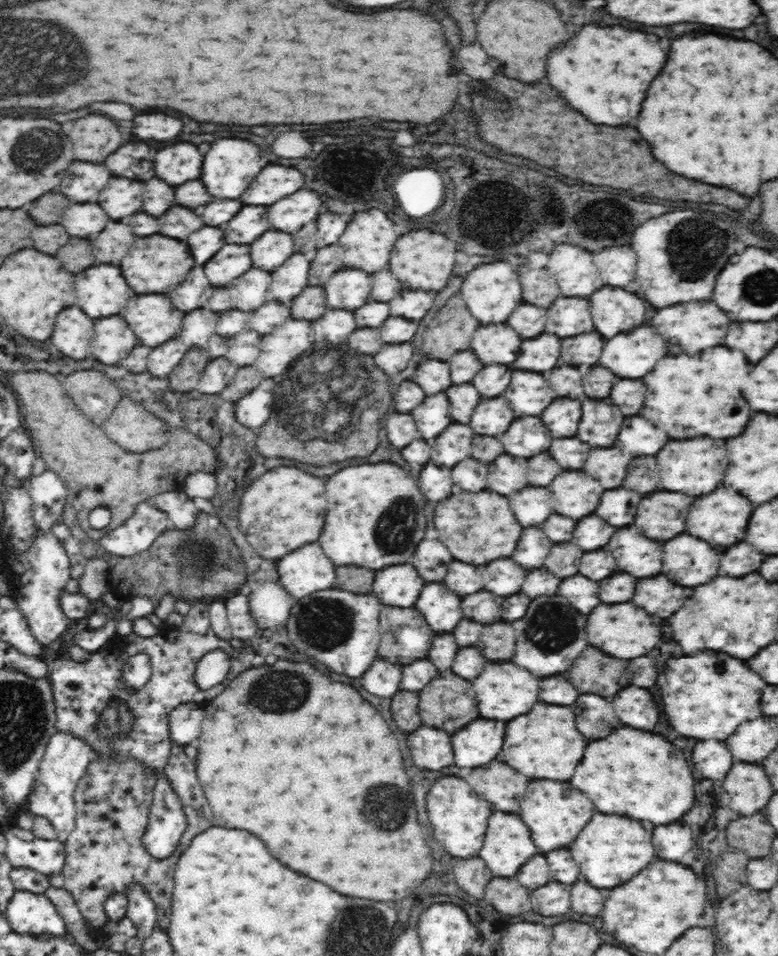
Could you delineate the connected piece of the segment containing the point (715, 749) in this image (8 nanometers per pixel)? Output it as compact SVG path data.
M718 740L698 742L692 750L692 764L704 778L724 778L732 762L728 746Z

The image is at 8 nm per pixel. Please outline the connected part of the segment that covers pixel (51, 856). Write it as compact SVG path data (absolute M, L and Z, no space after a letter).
M18 826L8 829L5 835L6 848L4 855L8 862L13 867L28 867L32 870L38 871L46 876L59 874L64 866L64 843L56 840L42 840L29 836L32 838L23 838L21 835L22 830Z

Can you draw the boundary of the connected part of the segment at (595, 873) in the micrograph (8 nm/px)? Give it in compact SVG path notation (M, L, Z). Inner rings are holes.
M594 814L588 826L578 834L576 842L570 844L570 850L580 866L580 872L592 886L598 888L620 886L654 860L652 834L648 834L644 824L614 814Z

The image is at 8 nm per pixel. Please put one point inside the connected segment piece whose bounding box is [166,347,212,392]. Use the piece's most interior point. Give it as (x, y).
(184, 377)

